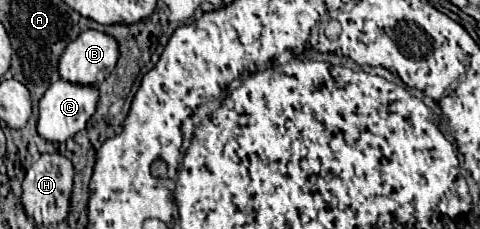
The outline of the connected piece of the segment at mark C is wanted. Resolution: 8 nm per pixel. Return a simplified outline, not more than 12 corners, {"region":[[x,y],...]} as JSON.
{"region":[[58,80],[40,98],[40,136],[84,130],[98,88]]}

